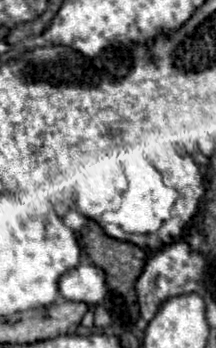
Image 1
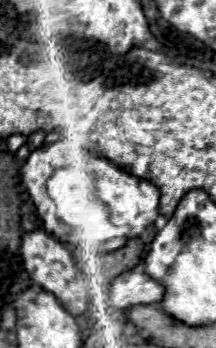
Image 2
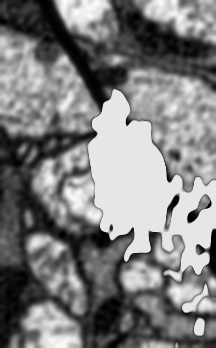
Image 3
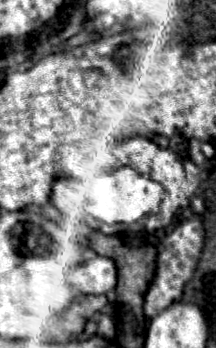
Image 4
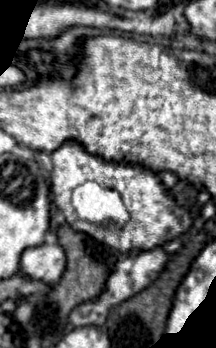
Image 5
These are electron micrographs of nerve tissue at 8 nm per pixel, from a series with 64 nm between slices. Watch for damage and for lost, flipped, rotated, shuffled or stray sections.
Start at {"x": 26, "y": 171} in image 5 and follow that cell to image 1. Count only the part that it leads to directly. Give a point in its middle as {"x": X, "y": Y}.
{"x": 21, "y": 247}

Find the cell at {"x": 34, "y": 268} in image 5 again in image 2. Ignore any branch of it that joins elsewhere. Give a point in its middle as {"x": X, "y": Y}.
{"x": 130, "y": 290}

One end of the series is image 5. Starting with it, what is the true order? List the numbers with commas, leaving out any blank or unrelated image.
5, 4, 3, 2, 1

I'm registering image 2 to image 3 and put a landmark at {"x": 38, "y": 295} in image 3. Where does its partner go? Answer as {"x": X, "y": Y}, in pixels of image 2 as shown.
{"x": 32, "y": 288}

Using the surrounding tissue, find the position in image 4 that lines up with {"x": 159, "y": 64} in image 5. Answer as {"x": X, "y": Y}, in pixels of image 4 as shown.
{"x": 92, "y": 64}

